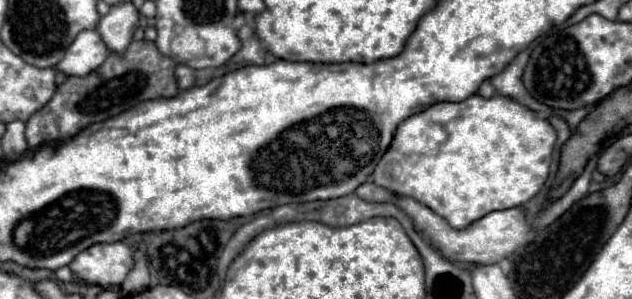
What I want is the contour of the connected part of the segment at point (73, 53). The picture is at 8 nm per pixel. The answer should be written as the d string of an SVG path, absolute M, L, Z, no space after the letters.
M81 31L65 51L65 57L59 61L57 69L67 77L83 77L95 71L107 59L107 55L109 49L97 31Z

